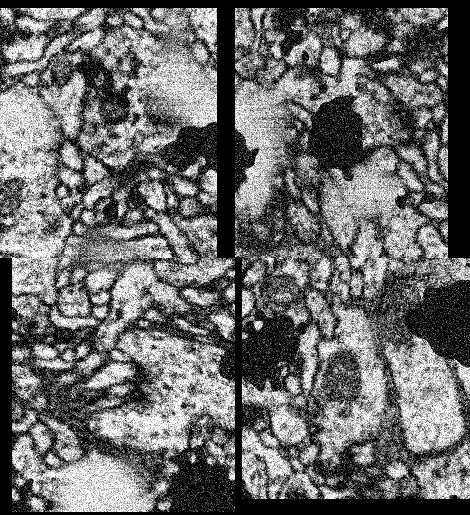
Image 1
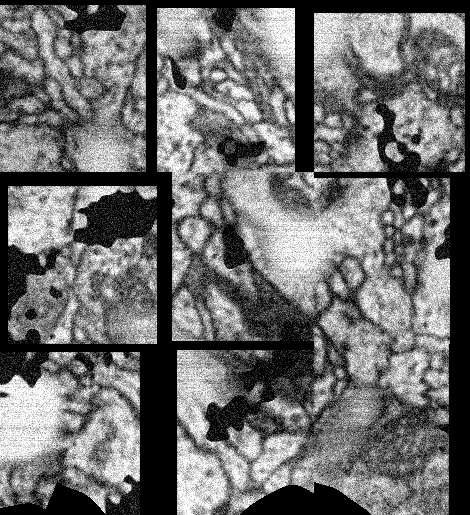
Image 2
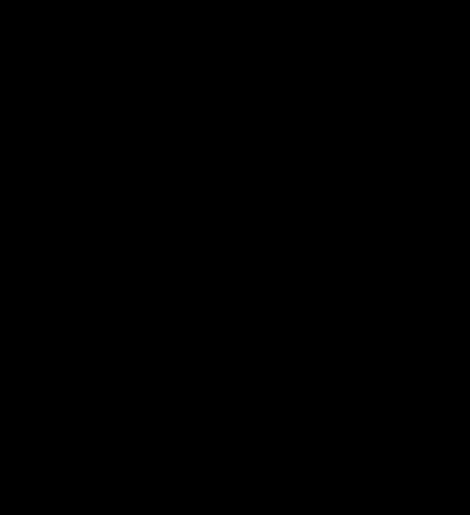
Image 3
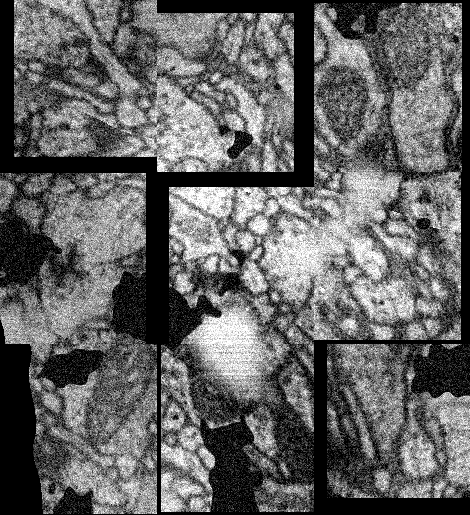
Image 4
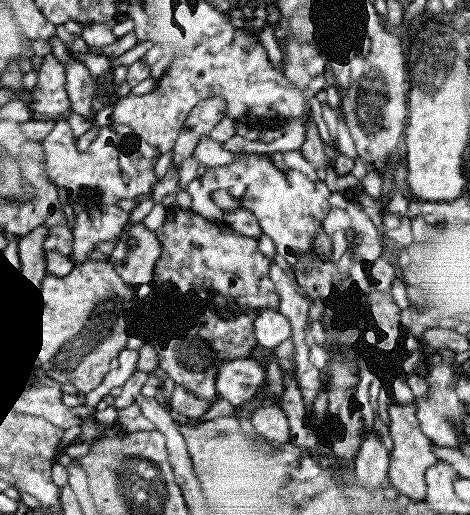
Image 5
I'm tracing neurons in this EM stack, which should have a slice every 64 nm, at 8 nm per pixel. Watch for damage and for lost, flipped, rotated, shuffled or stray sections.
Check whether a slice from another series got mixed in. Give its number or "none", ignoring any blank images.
none

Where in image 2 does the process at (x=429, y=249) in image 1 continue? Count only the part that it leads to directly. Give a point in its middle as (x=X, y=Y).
(x=405, y=376)

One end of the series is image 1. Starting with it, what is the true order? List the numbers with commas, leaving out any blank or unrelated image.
1, 5, 4, 2

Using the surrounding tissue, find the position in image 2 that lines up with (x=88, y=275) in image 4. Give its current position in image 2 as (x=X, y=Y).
(x=31, y=208)

